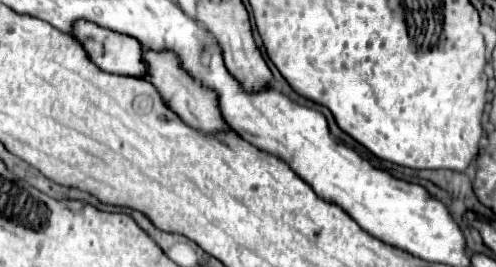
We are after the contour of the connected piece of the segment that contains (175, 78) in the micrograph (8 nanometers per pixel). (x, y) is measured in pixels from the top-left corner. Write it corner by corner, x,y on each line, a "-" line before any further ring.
145,51
145,61
149,63
149,75
143,77
149,83
153,83
157,87
157,91
161,93
161,97
165,99
165,103
187,123
193,125
195,129
201,129
205,133
213,133
217,129
229,129
225,125
225,121
221,119
219,107
217,107
217,95
205,87
201,87
199,83
195,83
181,67
179,67
179,59
171,53
155,53
155,51

